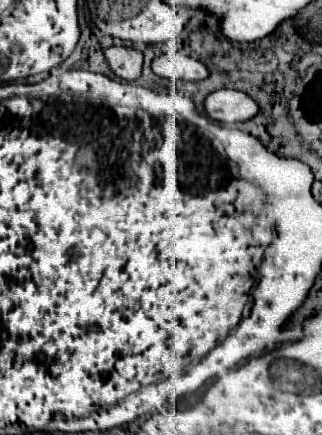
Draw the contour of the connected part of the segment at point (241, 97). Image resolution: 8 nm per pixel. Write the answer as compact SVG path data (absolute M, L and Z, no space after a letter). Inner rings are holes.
M219 89L207 95L205 113L219 123L239 123L255 117L259 113L259 105L243 91Z

